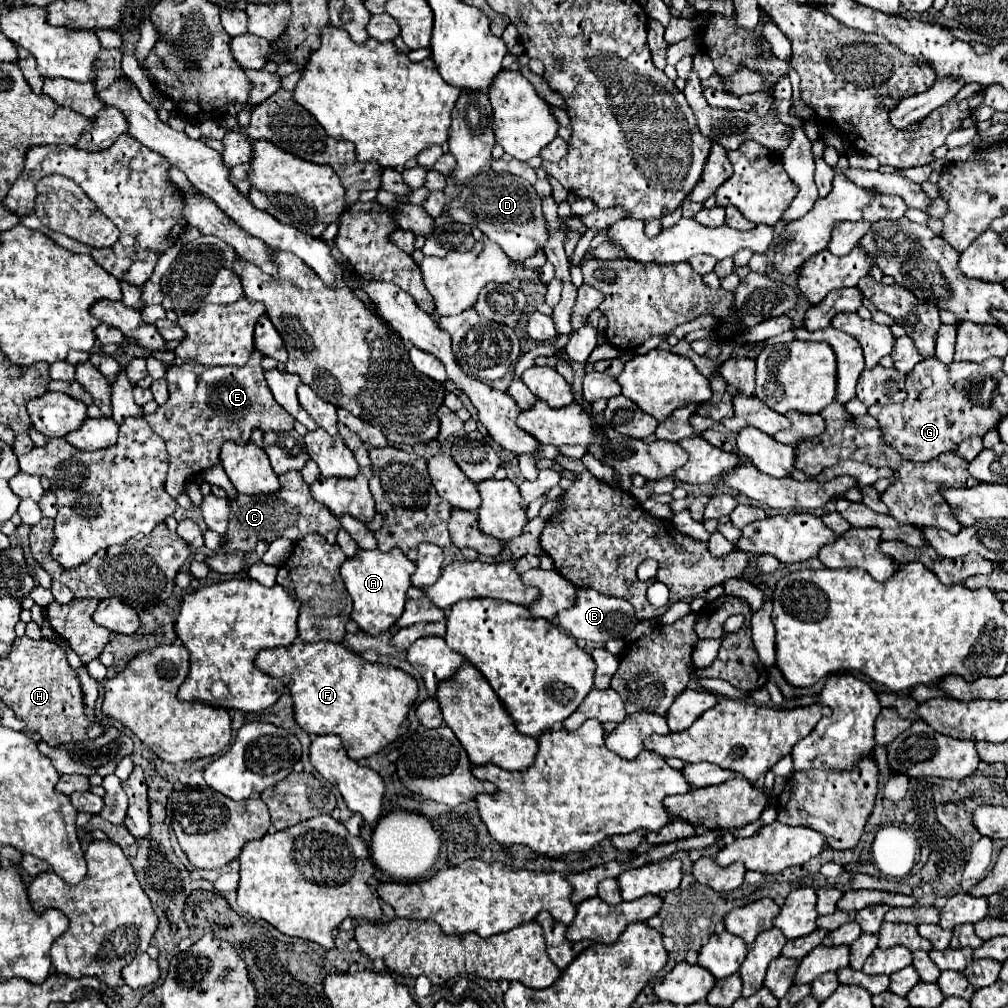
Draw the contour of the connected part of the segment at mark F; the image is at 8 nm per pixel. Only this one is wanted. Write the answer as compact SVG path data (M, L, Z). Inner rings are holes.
M294 640L292 646L262 650L256 656L254 664L264 674L282 680L284 686L290 690L294 718L304 732L340 736L346 754L358 762L380 752L382 748L386 748L390 742L394 742L396 738L400 738L406 732L410 706L418 698L418 686L410 674L406 674L404 670L394 668L390 664L380 664L380 662L372 664L372 662L364 660L360 654L348 650L344 644L334 644L334 642L304 644L300 640Z

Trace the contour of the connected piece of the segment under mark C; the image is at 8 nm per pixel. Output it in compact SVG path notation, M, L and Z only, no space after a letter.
M292 470L286 474L280 474L280 490L274 494L256 494L246 496L238 494L236 498L228 500L230 504L230 516L228 516L228 530L224 540L224 550L242 550L250 552L258 542L274 542L278 536L288 538L292 542L298 542L306 534L322 534L330 544L336 544L336 532L340 530L340 520L308 490L308 484L302 480L300 472Z

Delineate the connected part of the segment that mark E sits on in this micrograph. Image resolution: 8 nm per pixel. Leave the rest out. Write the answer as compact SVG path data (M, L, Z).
M258 350L252 352L248 364L242 368L210 368L188 362L184 366L172 366L166 380L170 398L166 404L158 406L154 414L148 414L146 422L166 442L170 454L166 492L172 496L180 496L188 480L218 464L218 452L226 440L248 442L254 428L292 430L294 426L294 418L272 398L272 392L266 386L262 356Z

